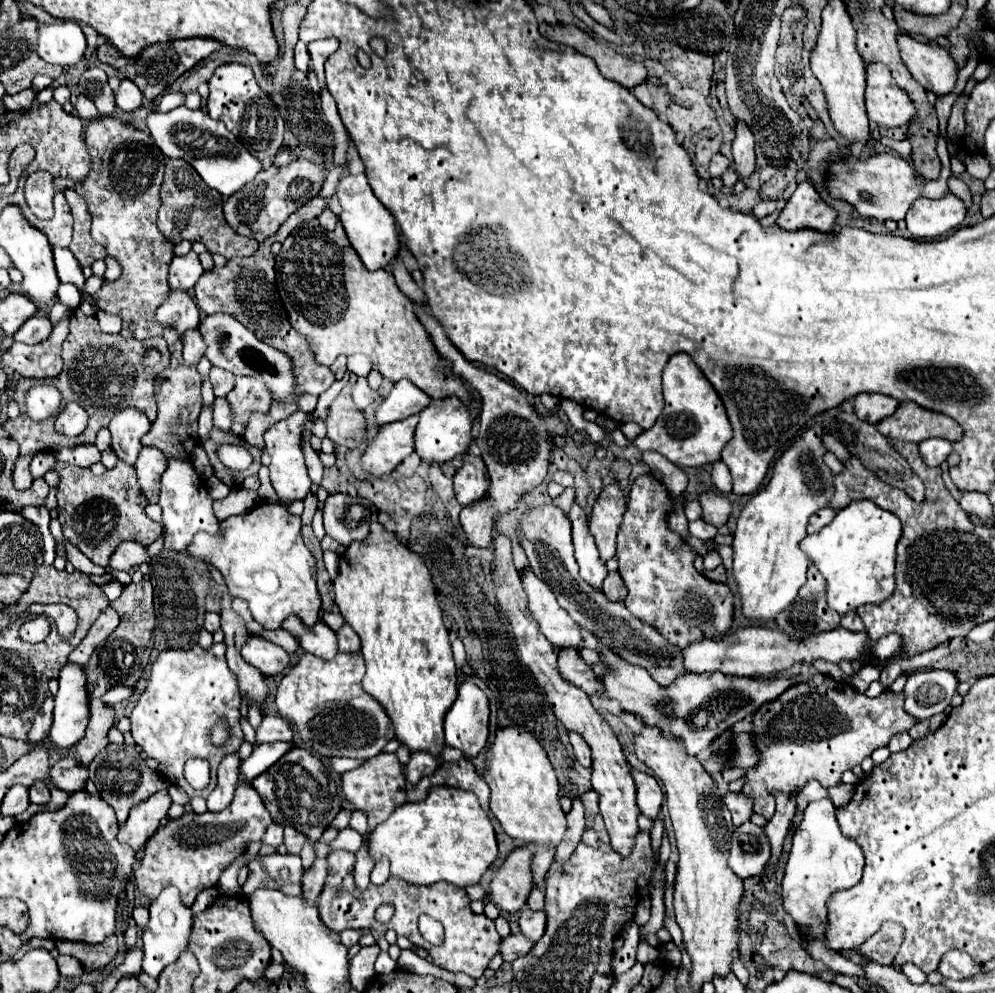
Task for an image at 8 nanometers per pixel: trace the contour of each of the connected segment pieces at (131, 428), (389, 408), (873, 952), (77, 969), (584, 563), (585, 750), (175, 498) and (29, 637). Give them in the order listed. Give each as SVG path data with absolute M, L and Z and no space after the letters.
M126 407L114 415L108 425L112 433L112 449L120 461L134 465L142 451L140 437L150 431L150 419L134 407Z
M398 381L392 387L390 395L380 403L380 407L376 411L376 419L380 425L400 421L400 419L420 413L430 403L432 403L432 399L424 391L420 391L416 385L412 385L408 381Z
M882 923L880 931L876 931L864 945L860 945L858 953L874 963L892 963L902 941L904 929L900 923Z
M68 955L58 957L58 967L60 967L60 971L66 971L68 977L80 977L84 973L84 967L80 967L80 963Z
M574 501L572 509L568 513L568 519L572 523L572 539L574 539L574 549L576 549L576 561L580 565L580 575L592 587L600 589L608 571L606 571L606 563L600 559L598 547L596 547L594 537L588 529L588 515Z
M570 733L570 743L574 747L574 755L578 759L578 763L582 767L590 767L590 747L584 743L584 739L580 735L574 735Z
M168 457L168 469L162 475L162 491L160 491L160 507L164 521L162 525L168 529L166 535L166 549L186 553L186 545L192 541L192 537L198 531L206 531L212 535L220 535L220 521L212 513L212 499L208 495L206 483L200 479L196 469L190 461L180 461L174 457Z
M34 617L22 623L20 627L20 639L26 643L40 643L48 637L50 623L46 617Z

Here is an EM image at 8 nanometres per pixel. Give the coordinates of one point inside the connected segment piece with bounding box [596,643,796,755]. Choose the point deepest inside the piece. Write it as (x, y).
(696, 708)

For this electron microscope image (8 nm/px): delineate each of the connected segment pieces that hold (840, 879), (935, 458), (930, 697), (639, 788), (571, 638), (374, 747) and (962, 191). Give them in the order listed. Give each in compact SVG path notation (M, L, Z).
M830 799L812 801L792 837L790 859L786 863L786 875L782 881L784 909L796 925L826 925L826 901L832 893L852 887L860 881L864 867L864 855L860 847L846 839L836 821L836 807Z
M926 439L920 443L920 457L928 467L940 467L952 451L952 443L946 439Z
M946 669L912 673L904 687L906 695L904 709L918 721L926 721L932 715L942 713L950 705L956 687L958 687L956 675Z
M632 769L632 779L636 785L636 799L638 799L638 809L650 817L656 819L660 813L660 805L662 805L662 789L658 785L658 781L642 771Z
M532 571L522 573L522 585L528 593L530 611L534 619L540 623L540 631L546 635L546 639L558 649L580 649L584 643L580 627L558 605L550 587L542 583Z
M304 653L278 683L278 711L320 757L376 757L394 737L394 727L384 707L362 689L362 677L362 655L338 653L332 661L324 661L316 655Z
M950 177L950 179L948 179L948 189L950 189L950 193L954 193L958 199L962 199L968 207L972 205L970 189L968 189L968 185L966 185L962 179L958 179L958 177Z

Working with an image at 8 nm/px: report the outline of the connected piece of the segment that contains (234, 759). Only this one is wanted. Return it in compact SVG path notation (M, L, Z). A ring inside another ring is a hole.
M238 753L222 759L222 763L218 767L218 785L206 801L208 811L216 813L216 811L222 811L224 807L228 807L228 803L232 803L232 795L238 787L238 765L240 765Z

